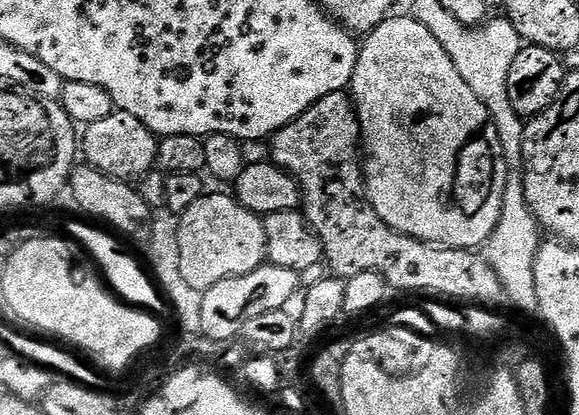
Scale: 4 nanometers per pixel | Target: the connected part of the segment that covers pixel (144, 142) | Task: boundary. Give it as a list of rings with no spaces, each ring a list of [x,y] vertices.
[[[113,111],[106,119],[87,126],[82,133],[82,157],[92,168],[119,181],[135,182],[156,164],[157,134],[152,133],[134,115]]]

